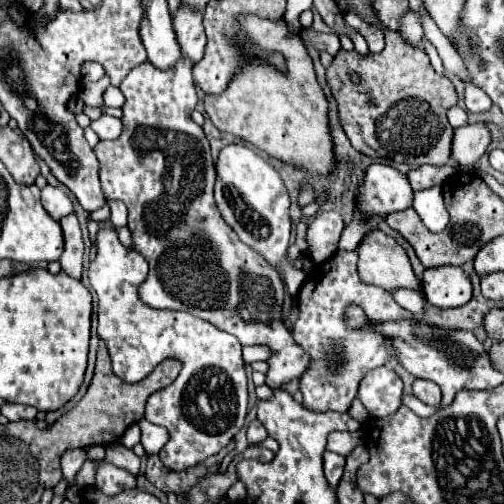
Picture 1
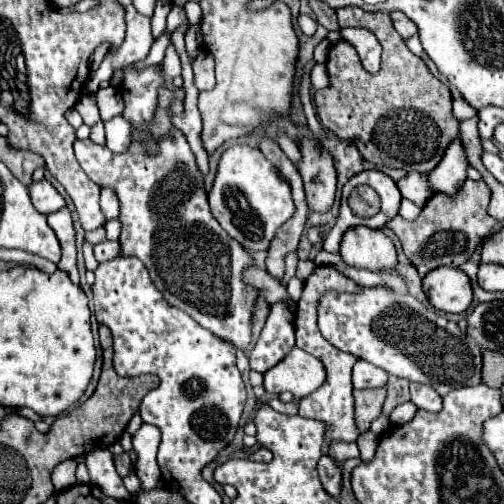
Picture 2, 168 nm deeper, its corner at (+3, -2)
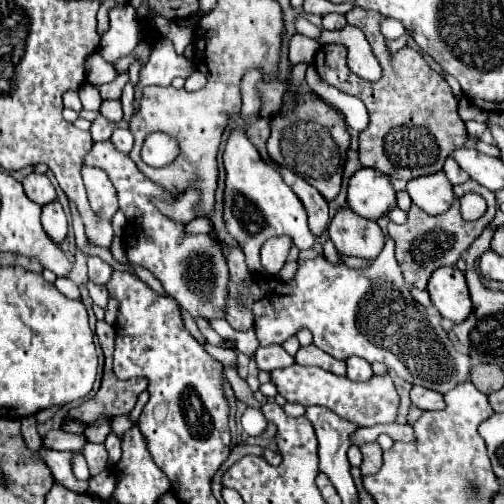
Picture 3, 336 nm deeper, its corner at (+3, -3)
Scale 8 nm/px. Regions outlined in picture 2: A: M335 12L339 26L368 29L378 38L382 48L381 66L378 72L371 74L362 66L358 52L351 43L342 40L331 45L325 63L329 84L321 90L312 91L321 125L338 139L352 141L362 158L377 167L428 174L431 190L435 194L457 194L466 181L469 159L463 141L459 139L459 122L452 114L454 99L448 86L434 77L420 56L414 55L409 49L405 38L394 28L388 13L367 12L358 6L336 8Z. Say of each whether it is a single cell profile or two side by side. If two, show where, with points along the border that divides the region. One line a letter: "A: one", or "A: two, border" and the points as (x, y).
A: two, border (458, 138), (456, 137), (445, 148), (437, 165), (427, 173)

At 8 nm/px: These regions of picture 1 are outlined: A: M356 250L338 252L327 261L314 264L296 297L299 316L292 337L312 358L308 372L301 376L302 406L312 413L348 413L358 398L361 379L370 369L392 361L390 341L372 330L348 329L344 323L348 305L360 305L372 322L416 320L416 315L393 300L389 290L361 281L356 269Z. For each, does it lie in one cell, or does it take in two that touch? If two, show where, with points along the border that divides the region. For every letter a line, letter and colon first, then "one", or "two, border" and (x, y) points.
A: one

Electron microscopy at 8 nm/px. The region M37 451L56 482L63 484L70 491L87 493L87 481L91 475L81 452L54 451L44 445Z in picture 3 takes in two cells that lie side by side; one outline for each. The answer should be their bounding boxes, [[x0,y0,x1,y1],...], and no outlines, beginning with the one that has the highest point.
[[37,445,88,494],[71,452,91,481]]

